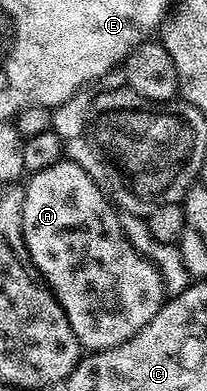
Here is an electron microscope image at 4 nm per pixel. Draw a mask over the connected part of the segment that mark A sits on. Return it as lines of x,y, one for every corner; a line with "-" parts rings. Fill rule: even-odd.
60,160
48,167
41,168
40,171
32,173
26,179
26,182
27,186
24,185
22,187
23,235
25,236
25,244
29,248
29,256
33,260
33,264
39,269
43,279
47,281
47,286
53,292
57,304
61,304
61,308
69,320
69,328
73,328
73,336
77,336
80,347
87,352
108,350
114,346
125,344
125,340
129,340
137,332
141,332
141,328
145,328
145,324
149,324
149,320
153,320
153,316
157,316
157,312
163,307
165,291
163,281
161,280
161,272
146,256
138,254
133,248
133,244
129,244
129,240
119,223
119,214
113,205
112,199
95,183
93,176
89,176
89,172
85,172
85,168
81,168
77,164
66,160

